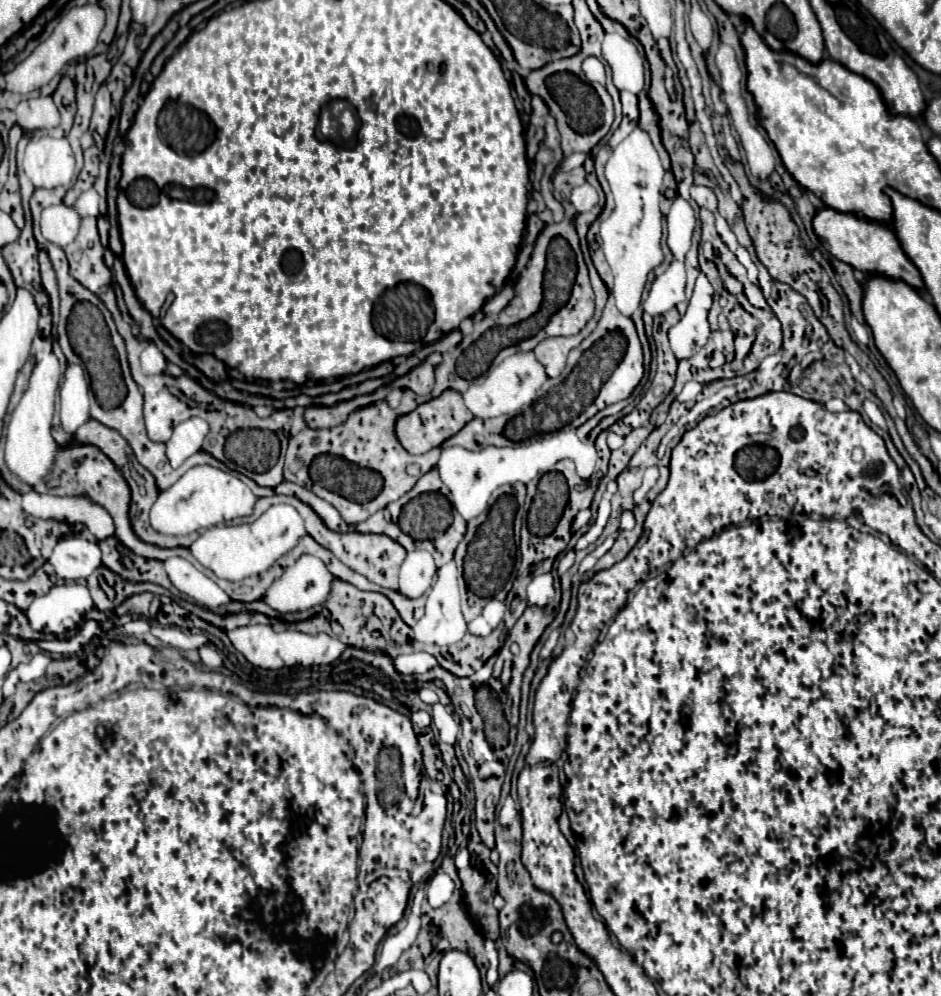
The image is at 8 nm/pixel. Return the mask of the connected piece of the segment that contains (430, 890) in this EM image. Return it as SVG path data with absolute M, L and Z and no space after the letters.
M439 869L427 884L427 901L433 908L439 908L449 901L454 890L452 879Z

